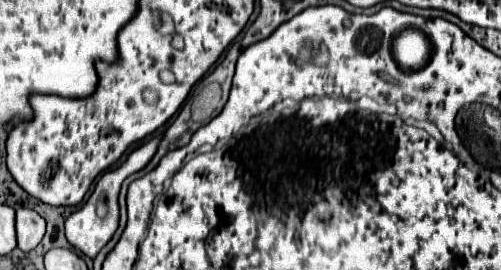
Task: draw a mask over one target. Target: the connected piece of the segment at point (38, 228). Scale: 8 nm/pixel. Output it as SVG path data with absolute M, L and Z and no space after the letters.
M18 209L16 211L16 233L18 233L18 247L22 251L34 249L44 237L46 221L34 209Z

